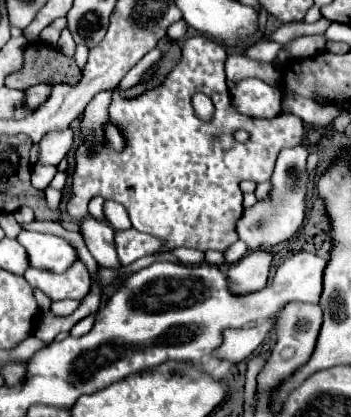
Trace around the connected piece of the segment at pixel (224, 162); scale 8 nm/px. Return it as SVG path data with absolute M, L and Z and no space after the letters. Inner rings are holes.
M193 36L183 44L183 58L179 66L165 78L165 82L153 90L147 90L139 98L133 100L113 100L109 106L109 122L121 126L127 136L127 148L123 152L115 152L107 146L107 142L99 148L99 152L89 158L87 144L77 148L75 156L75 172L73 172L73 190L67 200L67 212L71 218L81 220L87 216L87 204L93 196L103 196L105 200L115 200L123 204L129 212L133 228L139 232L147 232L159 240L163 240L161 252L171 252L175 248L195 248L195 250L227 250L231 244L239 240L235 232L235 224L243 214L243 192L239 190L241 180L263 182L273 174L275 158L279 150L287 146L297 146L305 140L305 126L299 116L293 114L277 114L269 120L257 120L243 114L237 114L231 108L229 88L225 84L225 50L219 42ZM195 92L203 92L211 98L215 112L209 122L195 118L195 110L191 98ZM245 128L249 132L247 142L237 142L233 134Z

